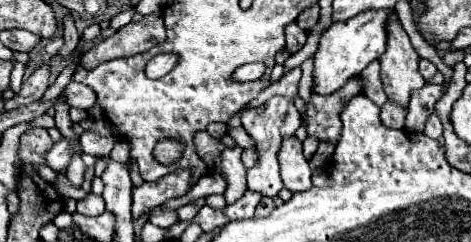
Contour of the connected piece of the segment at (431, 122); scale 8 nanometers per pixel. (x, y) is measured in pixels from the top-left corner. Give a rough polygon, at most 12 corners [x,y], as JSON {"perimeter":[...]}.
{"perimeter":[[436,113],[428,117],[424,133],[432,139],[442,137],[442,123]]}

